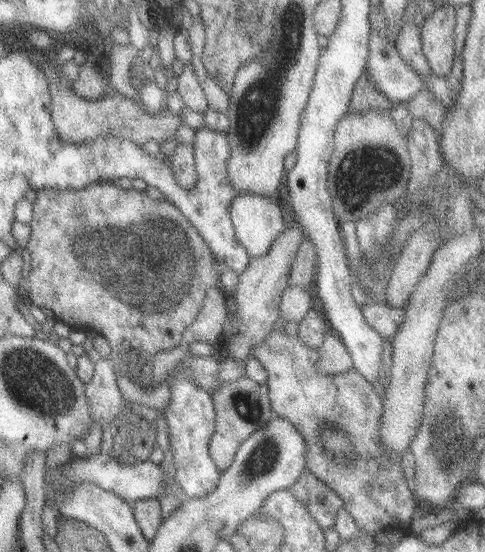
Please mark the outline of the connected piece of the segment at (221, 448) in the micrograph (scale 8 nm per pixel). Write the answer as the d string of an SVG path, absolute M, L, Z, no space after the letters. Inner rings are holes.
M242 376L236 381L221 382L210 397L215 411L214 431L207 447L210 459L218 471L224 471L233 460L238 446L260 425L264 425L274 415L269 406L267 388L265 385L256 385L250 379Z

